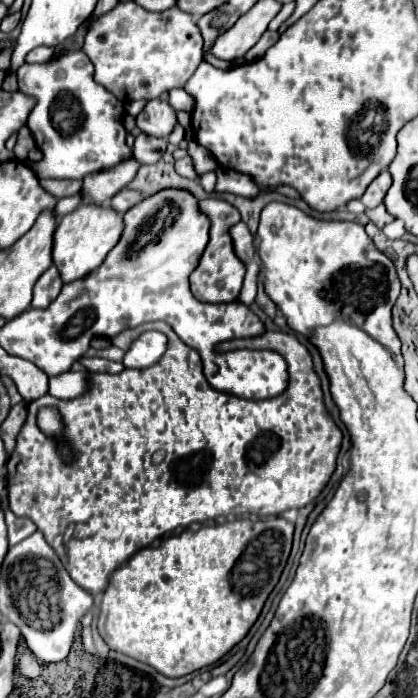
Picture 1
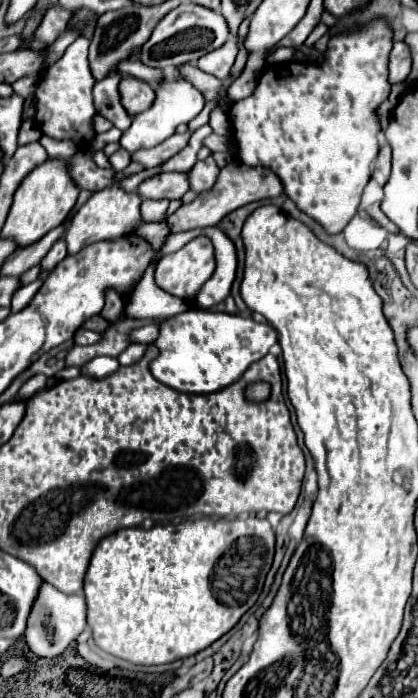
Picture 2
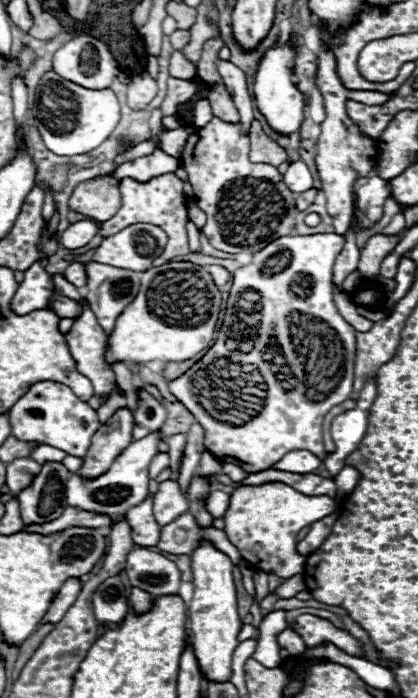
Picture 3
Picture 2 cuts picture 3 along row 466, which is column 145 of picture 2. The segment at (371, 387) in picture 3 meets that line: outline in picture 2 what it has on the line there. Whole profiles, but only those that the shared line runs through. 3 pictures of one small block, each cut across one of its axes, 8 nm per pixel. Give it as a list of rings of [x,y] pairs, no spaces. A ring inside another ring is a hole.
[[[148,324],[144,328],[134,330],[132,336],[130,336],[130,340],[132,342],[142,342],[142,344],[152,344],[158,338],[158,330],[160,330],[158,324]]]

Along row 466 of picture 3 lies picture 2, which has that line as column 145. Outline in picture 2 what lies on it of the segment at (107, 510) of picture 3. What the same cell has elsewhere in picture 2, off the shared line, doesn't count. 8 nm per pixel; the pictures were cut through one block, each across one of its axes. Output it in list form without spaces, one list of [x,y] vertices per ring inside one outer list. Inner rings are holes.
[[[182,74],[164,76],[154,86],[154,92],[156,92],[156,98],[154,98],[152,106],[140,114],[134,114],[130,128],[120,138],[120,146],[126,148],[130,154],[140,150],[140,148],[158,146],[160,142],[164,142],[166,138],[170,138],[176,132],[176,126],[188,124],[204,108],[204,94],[200,94],[200,90],[196,90],[196,86],[192,86]]]

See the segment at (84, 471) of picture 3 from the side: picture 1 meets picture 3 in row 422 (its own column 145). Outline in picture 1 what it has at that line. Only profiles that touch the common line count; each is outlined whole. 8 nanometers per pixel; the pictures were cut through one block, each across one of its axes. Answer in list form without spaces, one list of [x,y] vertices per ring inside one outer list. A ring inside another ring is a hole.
[[[160,98],[156,100],[148,100],[144,110],[136,116],[136,126],[150,136],[158,136],[158,138],[166,138],[174,126],[176,126],[176,112],[172,110],[172,106]]]

